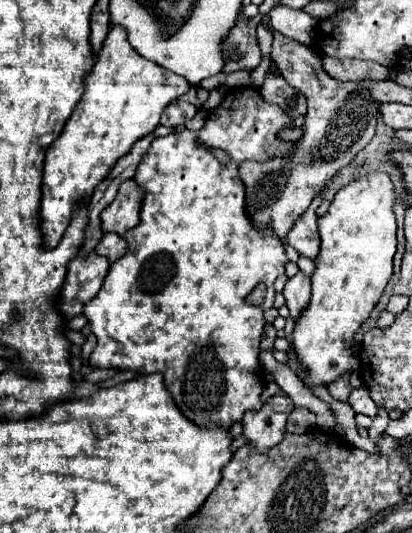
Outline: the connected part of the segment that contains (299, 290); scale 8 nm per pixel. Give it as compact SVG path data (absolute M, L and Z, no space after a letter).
M302 273L290 277L282 293L286 297L286 305L290 309L290 317L294 321L298 321L298 317L302 315L302 311L310 303L310 277L306 277Z

